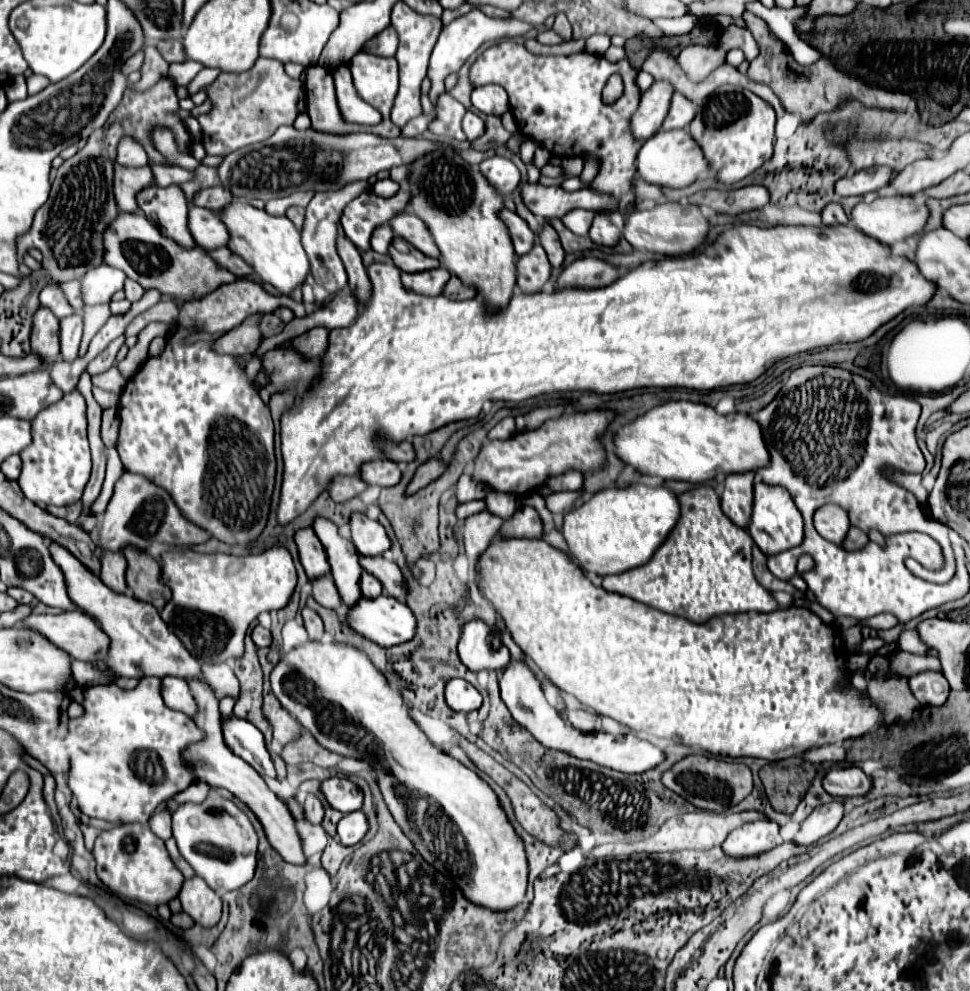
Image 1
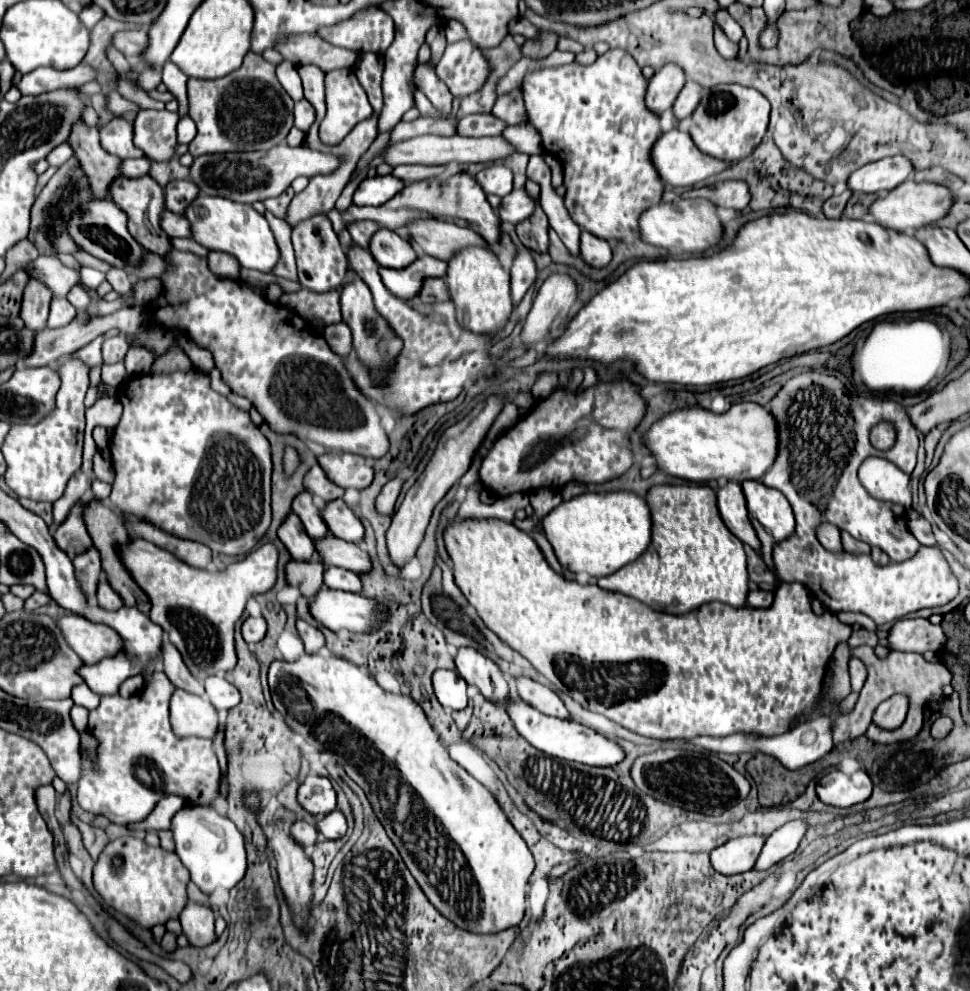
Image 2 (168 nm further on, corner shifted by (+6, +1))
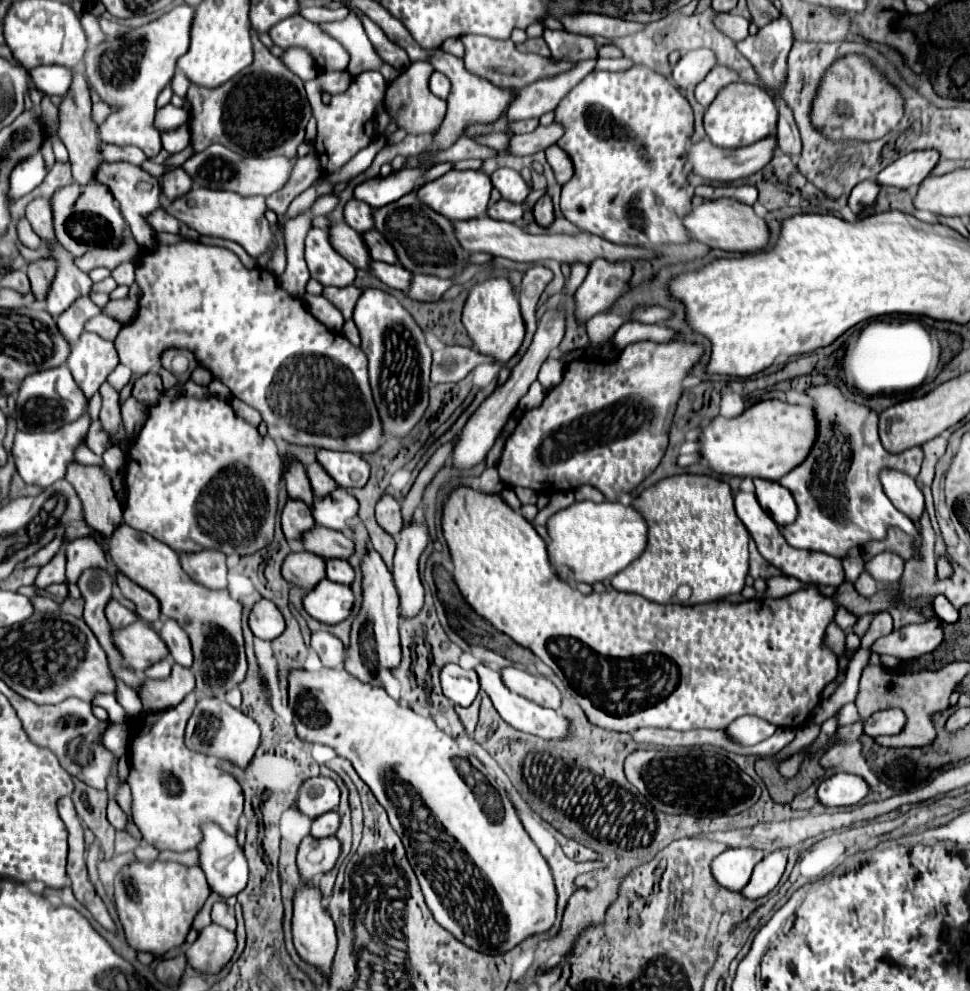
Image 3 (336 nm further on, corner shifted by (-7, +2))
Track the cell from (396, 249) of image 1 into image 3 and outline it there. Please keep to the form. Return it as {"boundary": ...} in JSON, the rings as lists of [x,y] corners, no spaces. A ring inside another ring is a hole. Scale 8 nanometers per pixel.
{"boundary":[[[377,230],[373,232],[365,232],[365,244],[369,244],[369,254],[373,256],[373,260],[381,260],[387,264],[397,264],[397,252],[395,248],[385,240],[385,236]]]}

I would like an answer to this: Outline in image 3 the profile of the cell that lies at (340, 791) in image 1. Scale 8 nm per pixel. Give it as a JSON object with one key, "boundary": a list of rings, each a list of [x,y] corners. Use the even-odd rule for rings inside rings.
{"boundary":[[[317,776],[317,778],[305,780],[305,786],[301,786],[297,806],[303,814],[317,818],[325,812],[335,810],[339,806],[339,796],[341,796],[341,792],[339,792],[335,780]]]}

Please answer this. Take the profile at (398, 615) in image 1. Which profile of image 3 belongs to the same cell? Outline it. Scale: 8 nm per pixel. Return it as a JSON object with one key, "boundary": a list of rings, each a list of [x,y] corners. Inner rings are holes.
{"boundary":[[[321,580],[317,590],[311,590],[303,598],[303,606],[309,616],[323,624],[339,624],[353,610],[353,590],[343,584],[335,584],[331,580]]]}

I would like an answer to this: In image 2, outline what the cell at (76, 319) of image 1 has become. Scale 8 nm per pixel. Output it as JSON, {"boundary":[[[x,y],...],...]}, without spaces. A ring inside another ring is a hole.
{"boundary":[[[52,297],[50,303],[50,315],[48,315],[48,327],[64,327],[68,325],[76,315],[76,309],[66,297]]]}

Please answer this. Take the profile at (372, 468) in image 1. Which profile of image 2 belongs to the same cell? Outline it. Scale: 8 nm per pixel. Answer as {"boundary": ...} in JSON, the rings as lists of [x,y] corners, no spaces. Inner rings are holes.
{"boundary":[[[322,453],[316,457],[318,465],[324,469],[324,473],[328,473],[328,477],[332,477],[332,481],[336,481],[336,485],[340,485],[342,489],[354,487],[354,489],[364,489],[366,485],[372,483],[372,467],[370,463],[360,457],[360,455],[352,455],[352,453]]]}

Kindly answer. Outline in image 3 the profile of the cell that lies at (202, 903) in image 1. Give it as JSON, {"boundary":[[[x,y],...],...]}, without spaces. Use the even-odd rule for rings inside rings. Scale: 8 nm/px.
{"boundary":[[[209,924],[199,932],[199,938],[187,948],[187,962],[201,972],[219,972],[235,952],[235,934],[219,924]]]}

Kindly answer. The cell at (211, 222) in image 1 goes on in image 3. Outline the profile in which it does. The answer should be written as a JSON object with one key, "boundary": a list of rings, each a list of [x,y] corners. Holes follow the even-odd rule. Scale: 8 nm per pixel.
{"boundary":[[[157,208],[157,212],[149,216],[149,224],[153,226],[155,232],[173,232],[173,234],[179,234],[181,226],[181,222],[175,216],[171,216],[165,208]]]}

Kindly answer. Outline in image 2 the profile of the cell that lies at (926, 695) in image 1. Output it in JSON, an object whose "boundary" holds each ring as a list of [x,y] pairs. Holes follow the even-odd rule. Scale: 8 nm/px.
{"boundary":[[[894,695],[876,707],[876,711],[872,715],[872,723],[876,727],[888,729],[888,731],[898,729],[904,723],[906,709],[908,709],[908,699],[902,695]]]}

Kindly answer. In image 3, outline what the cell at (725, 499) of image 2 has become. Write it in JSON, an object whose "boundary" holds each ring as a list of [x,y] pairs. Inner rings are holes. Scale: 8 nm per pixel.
{"boundary":[[[735,492],[735,510],[739,520],[745,524],[745,528],[749,530],[751,538],[755,540],[761,556],[771,562],[775,568],[779,568],[783,574],[793,576],[797,580],[801,580],[803,584],[821,584],[821,586],[837,586],[843,584],[845,576],[843,576],[843,568],[841,562],[833,556],[821,554],[821,552],[813,552],[813,550],[795,550],[789,544],[785,544],[785,538],[781,536],[777,524],[773,524],[773,520],[769,520],[769,516],[765,516],[765,510],[757,504],[755,494],[751,492]]]}

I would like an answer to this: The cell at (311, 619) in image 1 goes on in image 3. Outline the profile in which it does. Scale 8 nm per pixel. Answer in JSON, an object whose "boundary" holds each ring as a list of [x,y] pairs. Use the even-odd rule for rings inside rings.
{"boundary":[[[325,630],[313,632],[311,646],[315,648],[315,652],[319,654],[319,658],[325,666],[337,668],[343,662],[343,654],[345,654],[343,642],[337,636],[333,636],[331,632],[325,632]]]}

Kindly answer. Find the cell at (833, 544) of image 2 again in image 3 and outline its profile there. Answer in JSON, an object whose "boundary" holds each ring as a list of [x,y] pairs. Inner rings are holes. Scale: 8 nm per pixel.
{"boundary":[[[851,548],[849,554],[847,554],[841,562],[843,562],[843,570],[845,570],[845,580],[853,584],[853,580],[857,580],[857,576],[859,576],[859,574],[863,572],[863,568],[865,568],[859,548]]]}

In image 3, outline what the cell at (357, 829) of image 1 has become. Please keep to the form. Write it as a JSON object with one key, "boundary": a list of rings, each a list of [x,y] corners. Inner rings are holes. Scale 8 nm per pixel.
{"boundary":[[[327,812],[319,818],[313,820],[313,826],[311,826],[311,834],[317,836],[317,838],[325,838],[325,836],[333,836],[341,826],[341,816],[339,812]]]}

